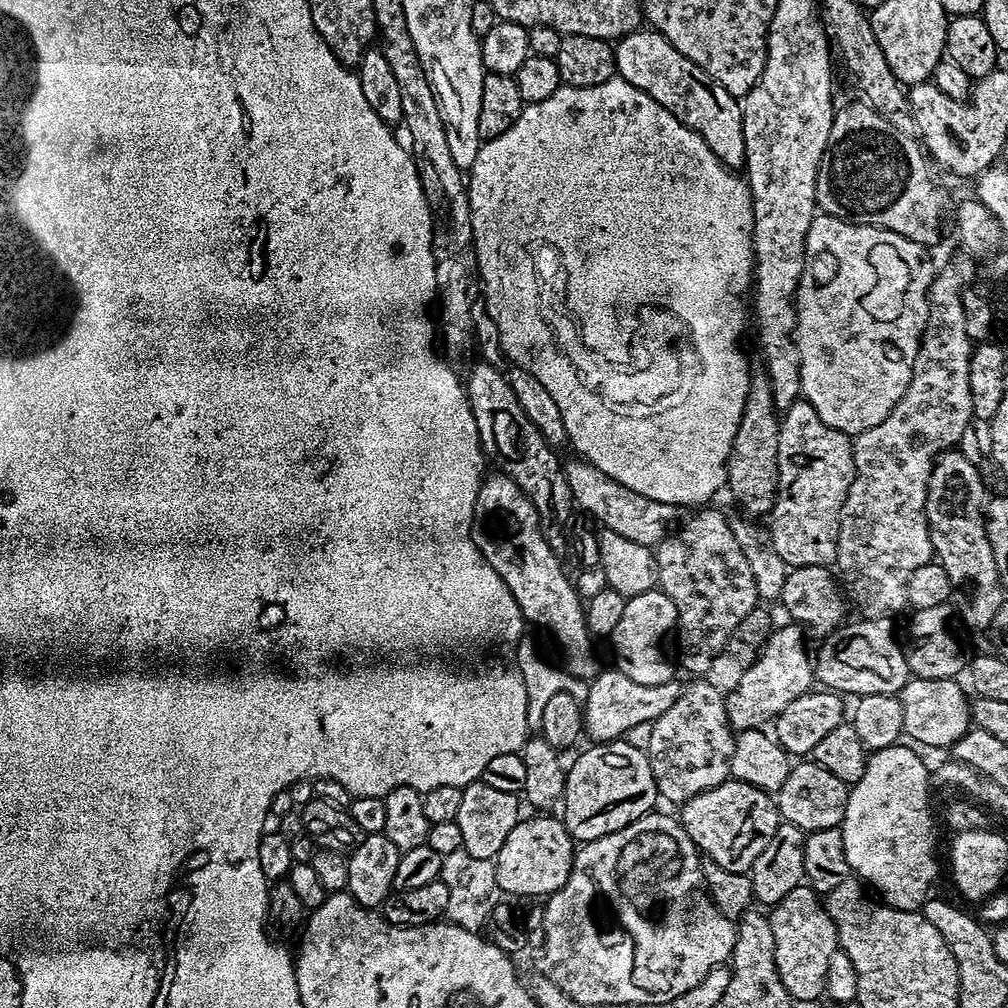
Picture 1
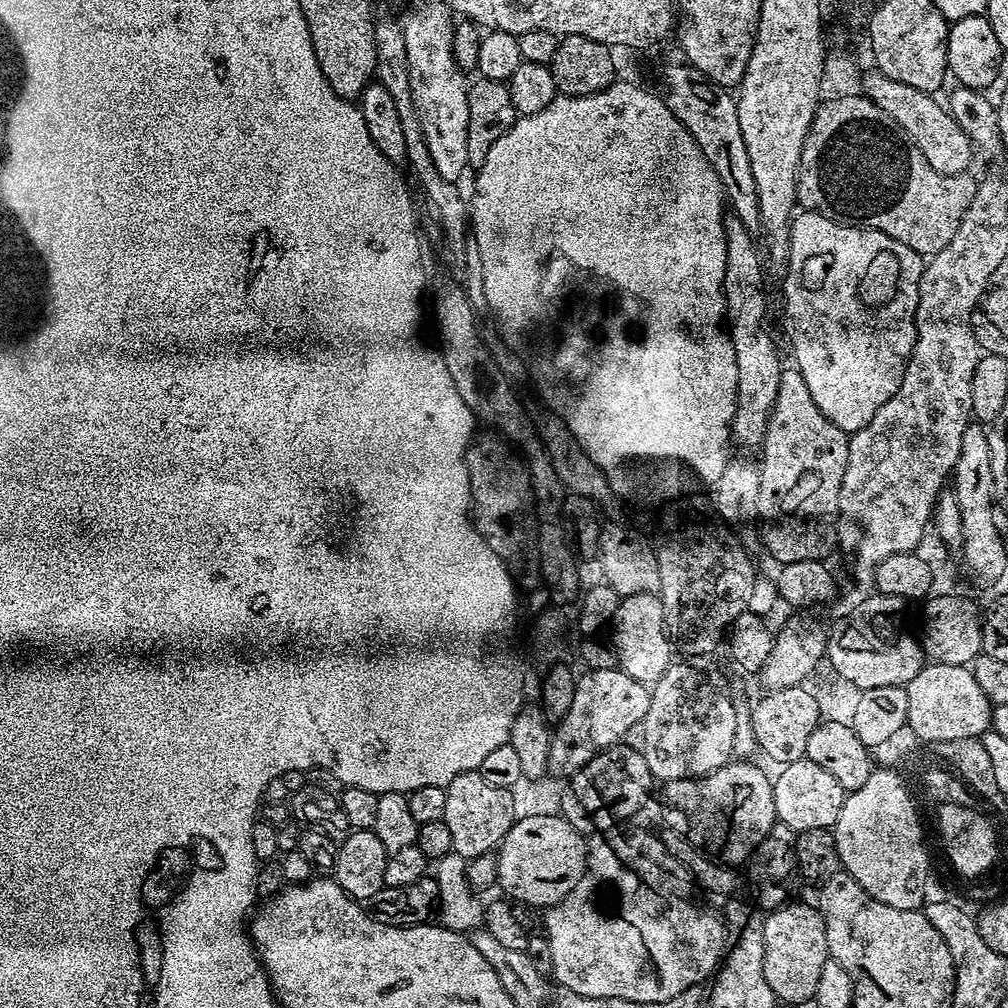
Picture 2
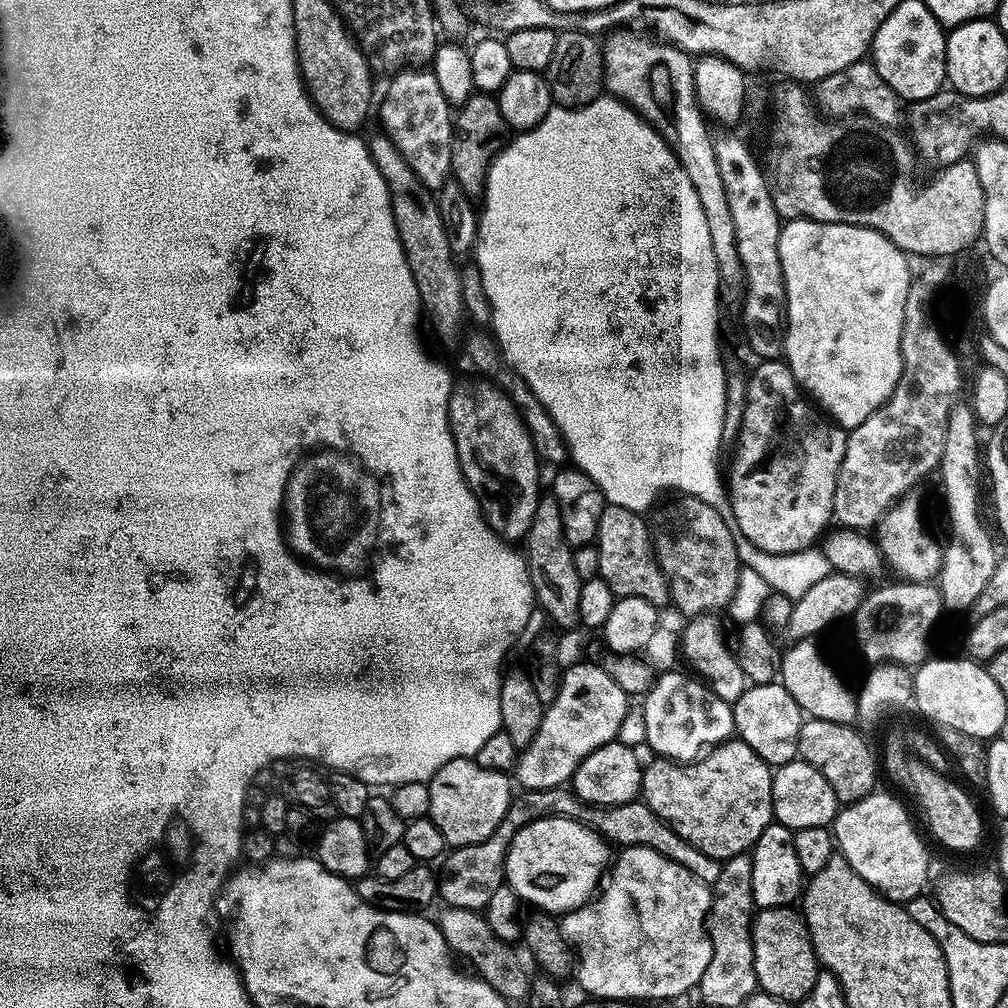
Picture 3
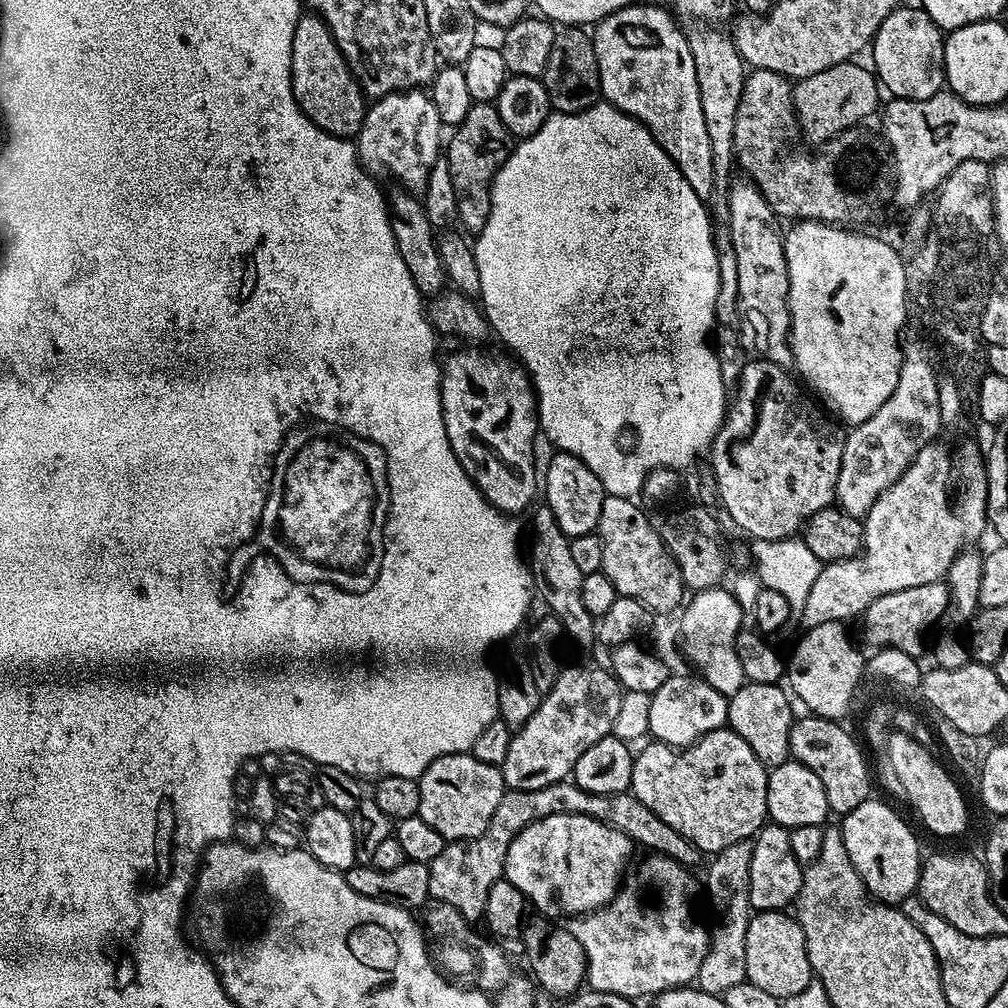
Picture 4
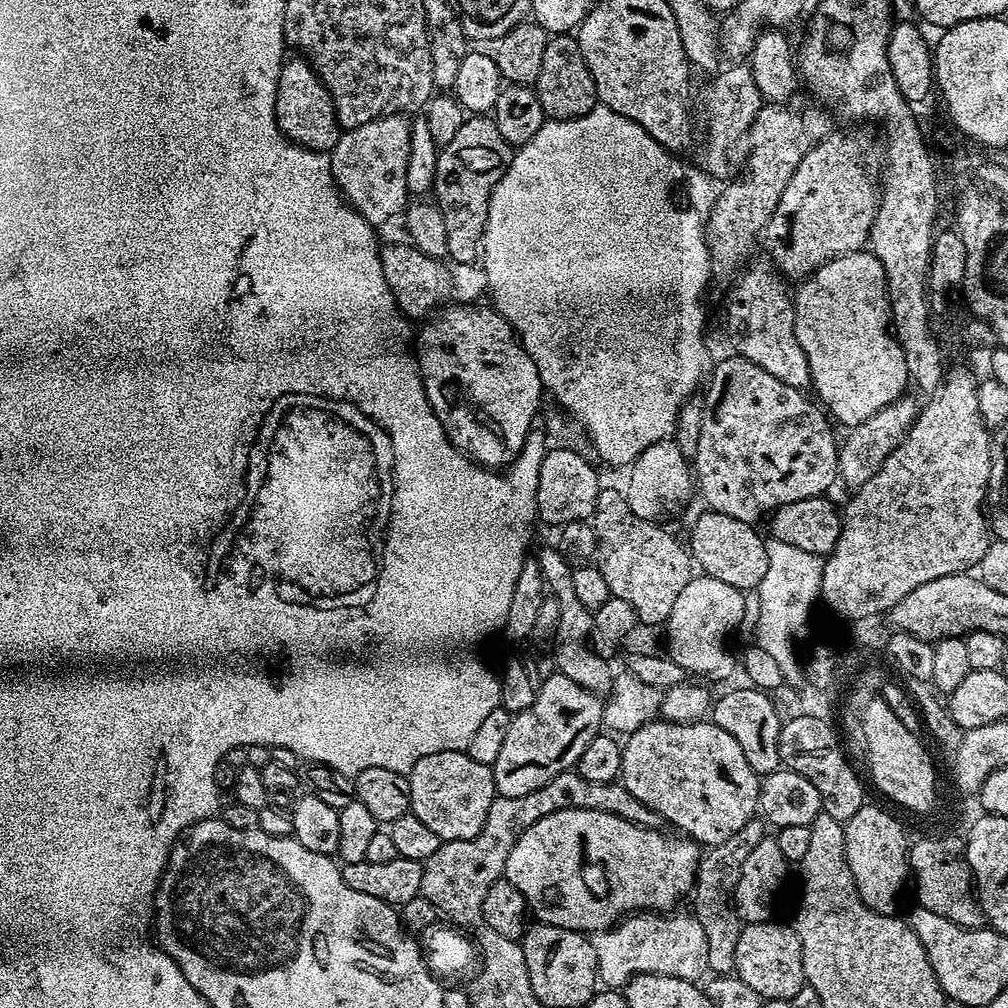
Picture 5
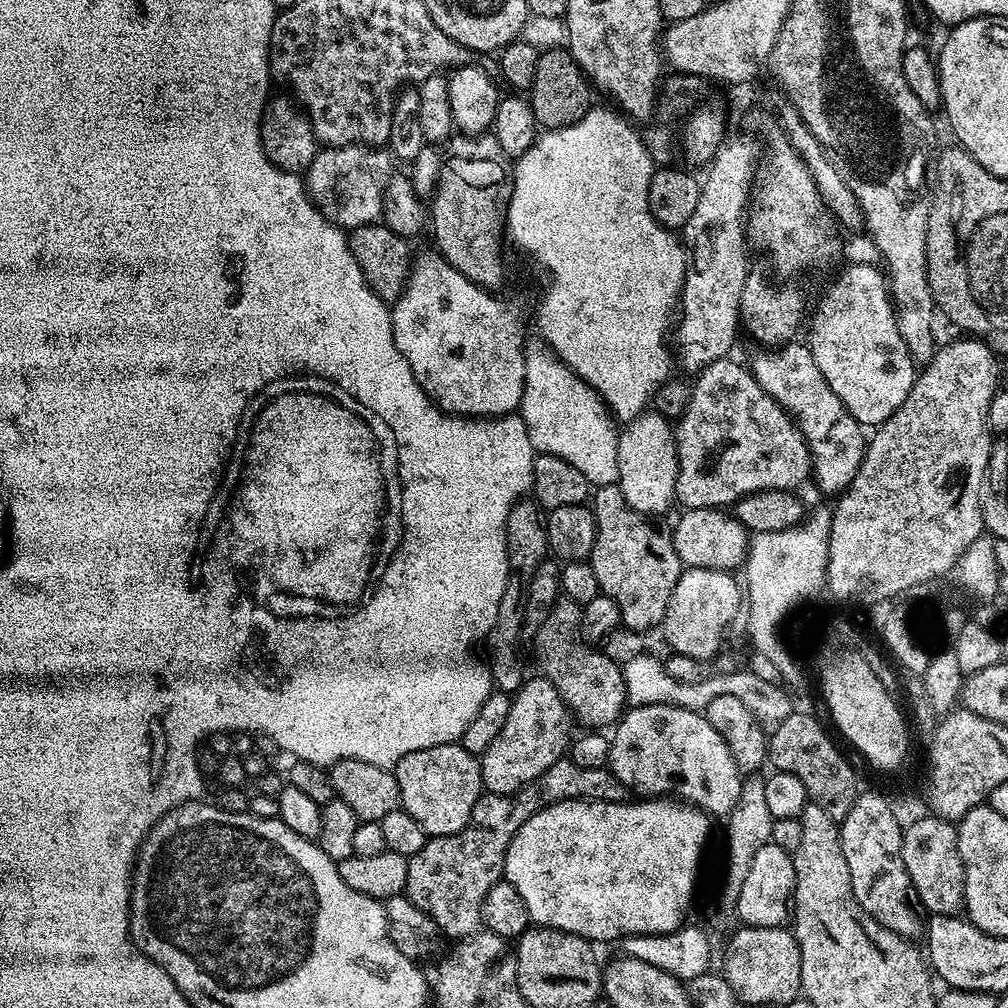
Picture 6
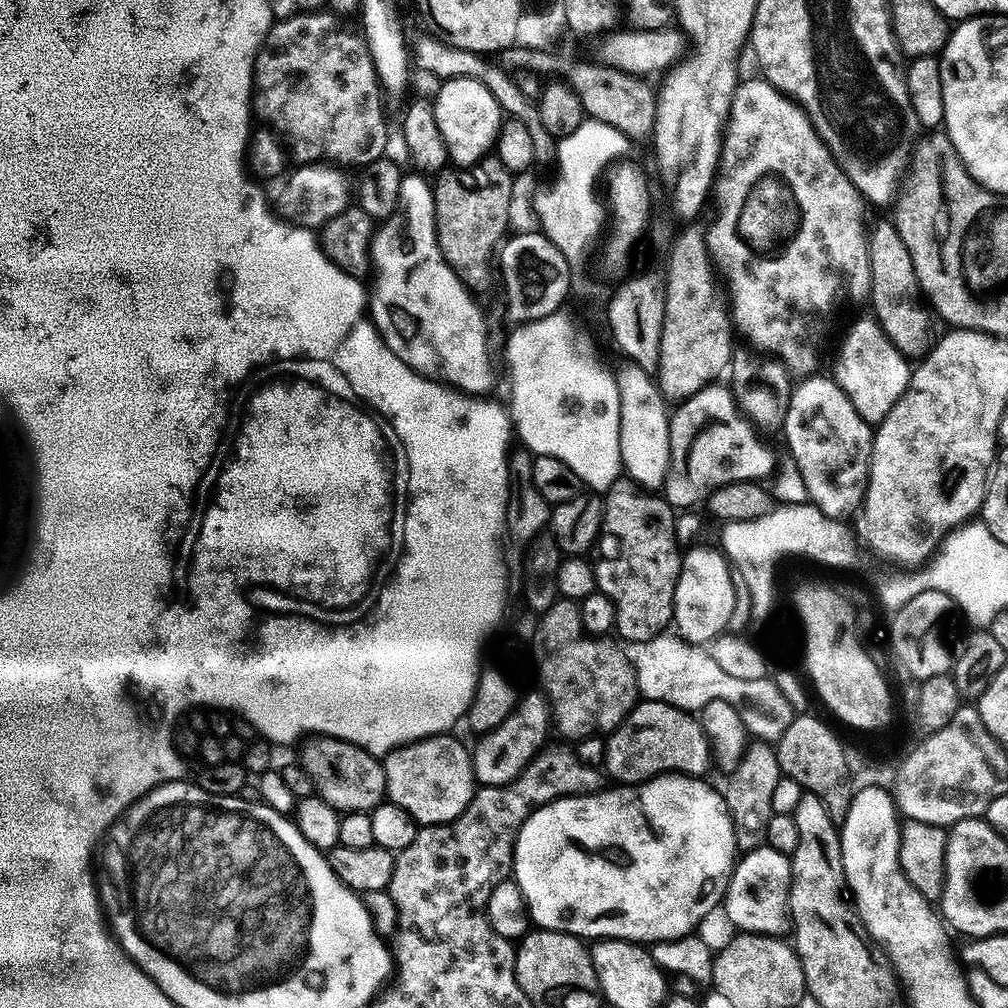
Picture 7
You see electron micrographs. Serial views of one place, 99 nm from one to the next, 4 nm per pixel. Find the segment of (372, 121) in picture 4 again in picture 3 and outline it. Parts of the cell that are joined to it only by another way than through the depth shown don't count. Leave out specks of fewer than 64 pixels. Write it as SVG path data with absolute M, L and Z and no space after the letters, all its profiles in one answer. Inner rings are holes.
M405 67L389 80L392 81L388 84L388 100L378 104L383 131L408 159L414 174L418 174L428 188L439 190L449 183L452 176L453 105L442 92L442 86L438 86L438 78L427 67Z

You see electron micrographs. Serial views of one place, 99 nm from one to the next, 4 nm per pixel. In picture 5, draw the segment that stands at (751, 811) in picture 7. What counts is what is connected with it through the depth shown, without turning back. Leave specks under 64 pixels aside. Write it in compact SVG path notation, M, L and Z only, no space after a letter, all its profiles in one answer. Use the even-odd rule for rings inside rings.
M754 818L738 830L738 834L730 834L726 842L715 845L712 852L703 857L698 869L698 879L694 885L696 908L694 914L698 922L702 922L702 930L706 930L706 950L708 951L708 972L712 974L728 974L736 967L736 951L738 938L742 934L744 924L740 911L736 909L736 887L742 878L742 868L746 858L750 858L754 846L766 839L766 824L763 819Z

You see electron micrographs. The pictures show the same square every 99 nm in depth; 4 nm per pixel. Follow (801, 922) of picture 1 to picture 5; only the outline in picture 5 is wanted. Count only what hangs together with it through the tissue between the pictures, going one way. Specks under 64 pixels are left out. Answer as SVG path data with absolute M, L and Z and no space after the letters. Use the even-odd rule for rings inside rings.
M769 922L766 924L744 924L738 938L735 975L756 990L761 1001L789 1000L806 986L802 966L802 942L795 927Z

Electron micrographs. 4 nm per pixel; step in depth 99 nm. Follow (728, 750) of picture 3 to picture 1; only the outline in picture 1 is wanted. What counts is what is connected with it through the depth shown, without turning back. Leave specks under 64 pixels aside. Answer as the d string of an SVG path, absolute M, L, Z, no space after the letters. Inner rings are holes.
M729 778L720 785L694 794L679 805L680 825L690 834L696 847L707 859L718 862L722 870L748 872L754 858L762 854L762 849L774 838L774 830L782 823L780 809L775 799L758 786L746 781Z

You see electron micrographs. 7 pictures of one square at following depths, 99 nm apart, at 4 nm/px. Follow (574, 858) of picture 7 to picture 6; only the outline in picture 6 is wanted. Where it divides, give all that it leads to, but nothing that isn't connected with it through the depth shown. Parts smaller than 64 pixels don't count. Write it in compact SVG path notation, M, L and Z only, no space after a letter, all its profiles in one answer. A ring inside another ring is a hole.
M640 798L637 804L621 802L615 804L609 800L563 800L560 804L552 804L541 808L514 834L504 859L503 879L509 880L522 894L522 902L526 902L528 919L533 925L542 928L557 928L569 932L589 942L596 940L623 941L629 936L657 936L670 934L685 927L688 916L687 908L696 896L696 879L700 876L700 859L704 856L704 847L712 836L712 824L707 812L699 806L681 802L676 798Z

